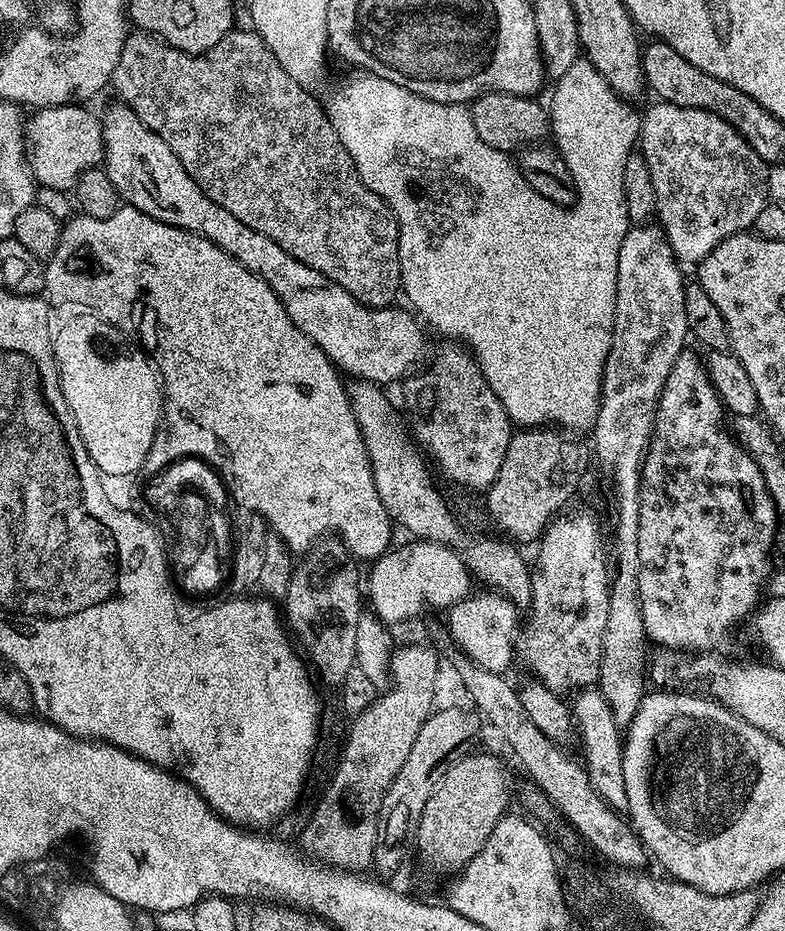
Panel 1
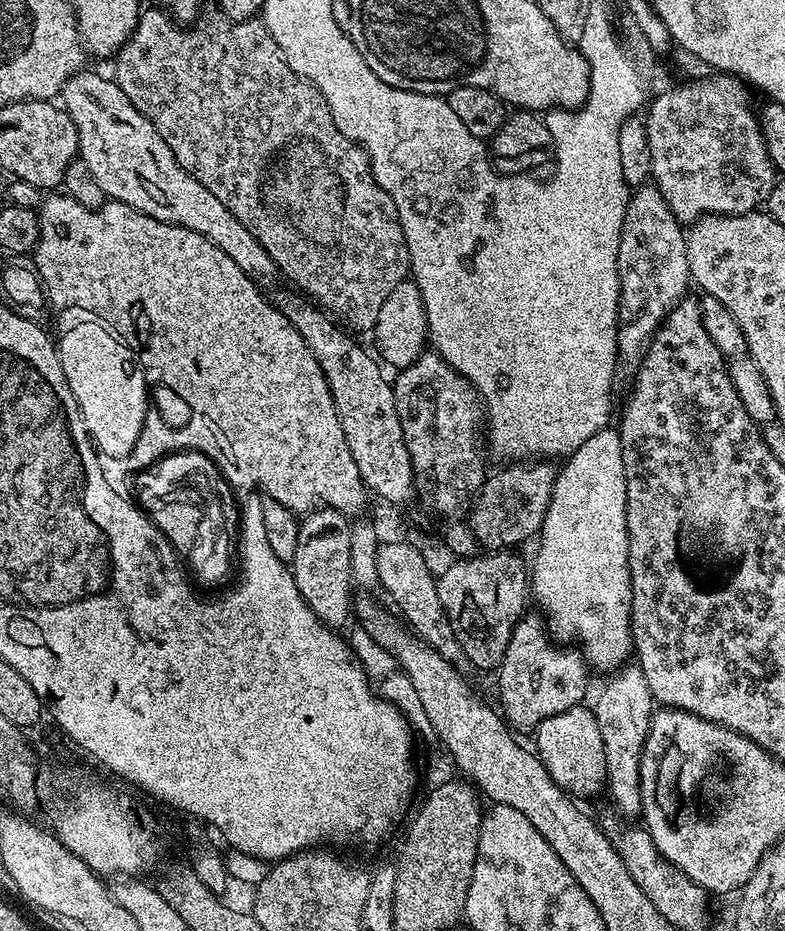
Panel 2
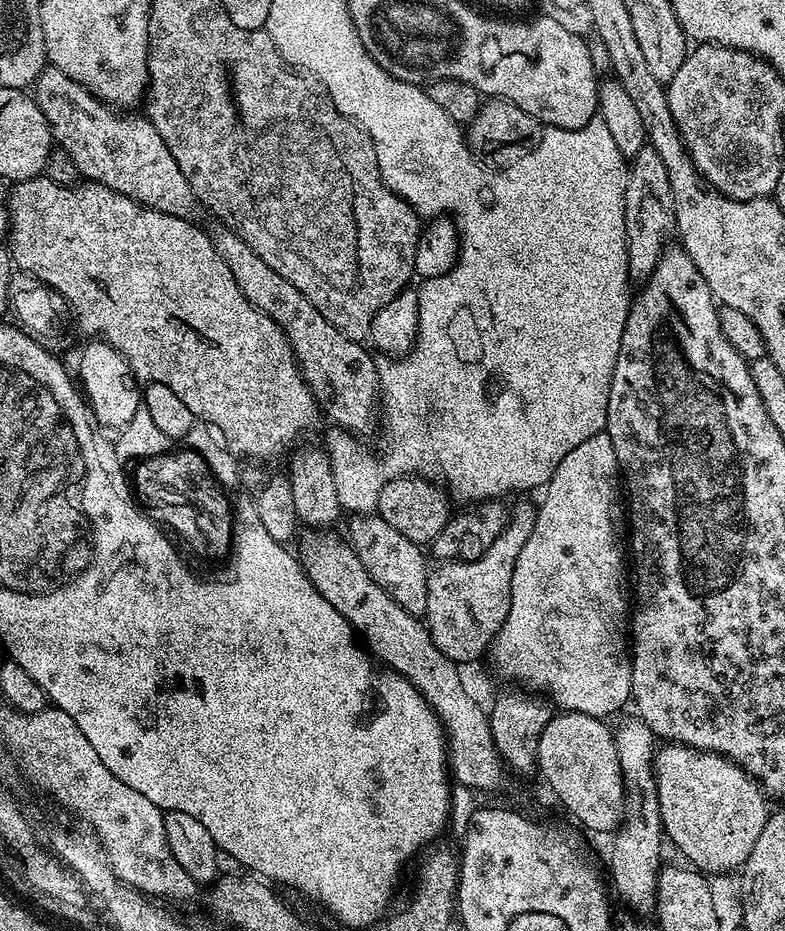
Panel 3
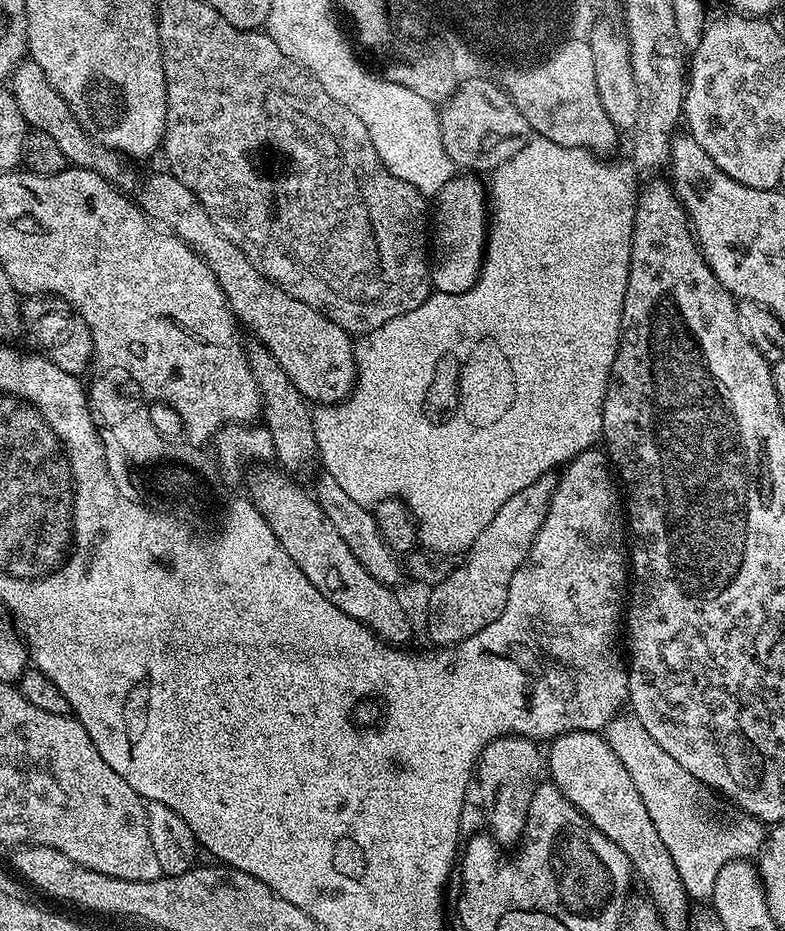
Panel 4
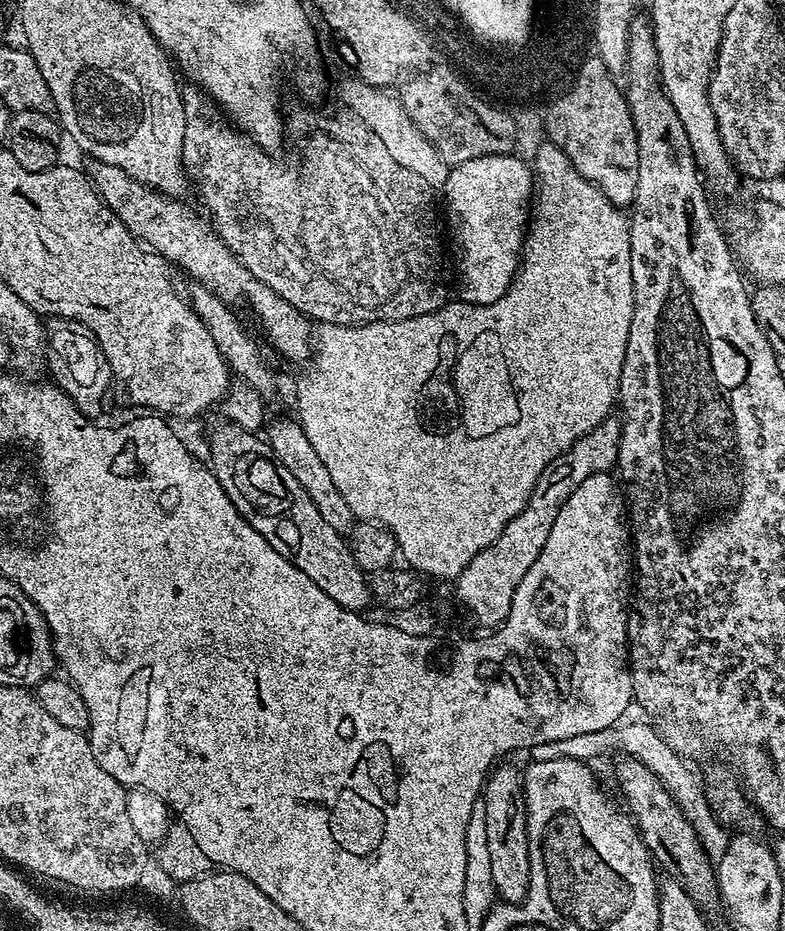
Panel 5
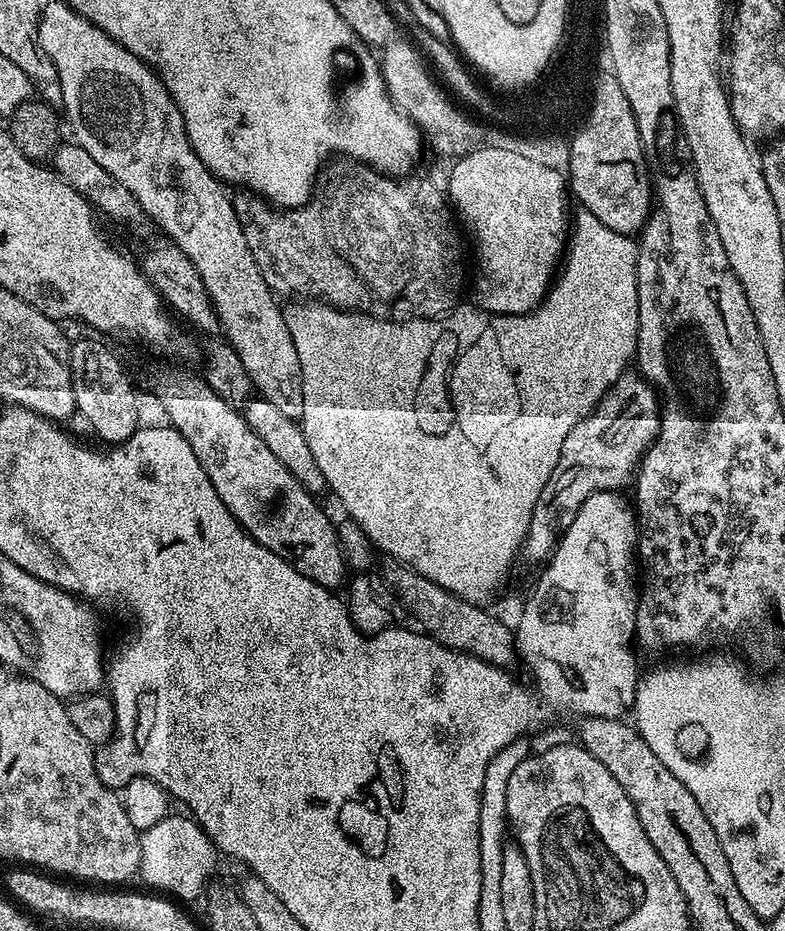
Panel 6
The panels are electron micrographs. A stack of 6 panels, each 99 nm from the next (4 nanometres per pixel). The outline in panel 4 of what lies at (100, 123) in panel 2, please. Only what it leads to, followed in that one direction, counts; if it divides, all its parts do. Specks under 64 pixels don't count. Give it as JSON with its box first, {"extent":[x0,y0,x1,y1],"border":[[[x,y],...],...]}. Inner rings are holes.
{"extent":[10,58,132,186],"border":[[[30,58],[25,59],[24,63],[19,64],[12,72],[10,87],[12,96],[18,102],[18,108],[22,110],[22,116],[28,123],[29,129],[50,134],[50,138],[54,138],[58,150],[62,150],[62,154],[66,154],[69,165],[96,172],[117,186],[125,186],[124,184],[131,182],[132,176],[128,173],[127,166],[124,165],[127,164],[125,157],[118,152],[111,152],[109,148],[99,144],[92,136],[86,135],[78,118],[74,118],[66,98],[62,98],[62,94],[58,94],[58,90],[54,90],[54,86],[50,86],[50,78],[46,78],[46,74],[42,74],[42,66],[38,66]]]}

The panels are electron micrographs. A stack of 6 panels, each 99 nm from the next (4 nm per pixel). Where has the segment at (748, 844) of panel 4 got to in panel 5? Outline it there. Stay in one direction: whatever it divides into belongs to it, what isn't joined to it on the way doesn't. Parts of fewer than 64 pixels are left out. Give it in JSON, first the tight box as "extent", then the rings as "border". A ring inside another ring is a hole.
{"extent":[598,722,722,858],"border":[[[621,722],[606,730],[602,730],[598,733],[598,736],[600,740],[605,740],[610,747],[621,748],[624,754],[632,758],[643,757],[645,755],[643,752],[656,752],[653,754],[652,760],[650,759],[652,773],[665,784],[672,796],[675,797],[678,806],[694,826],[700,843],[703,844],[708,855],[713,858],[719,857],[722,851],[722,840],[720,844],[720,828],[722,829],[722,824],[716,813],[712,811],[709,793],[706,788],[704,792],[699,778],[687,768],[689,765],[665,744],[664,739],[660,737],[660,733],[656,731],[655,727],[651,723],[627,724],[627,722]]]}

